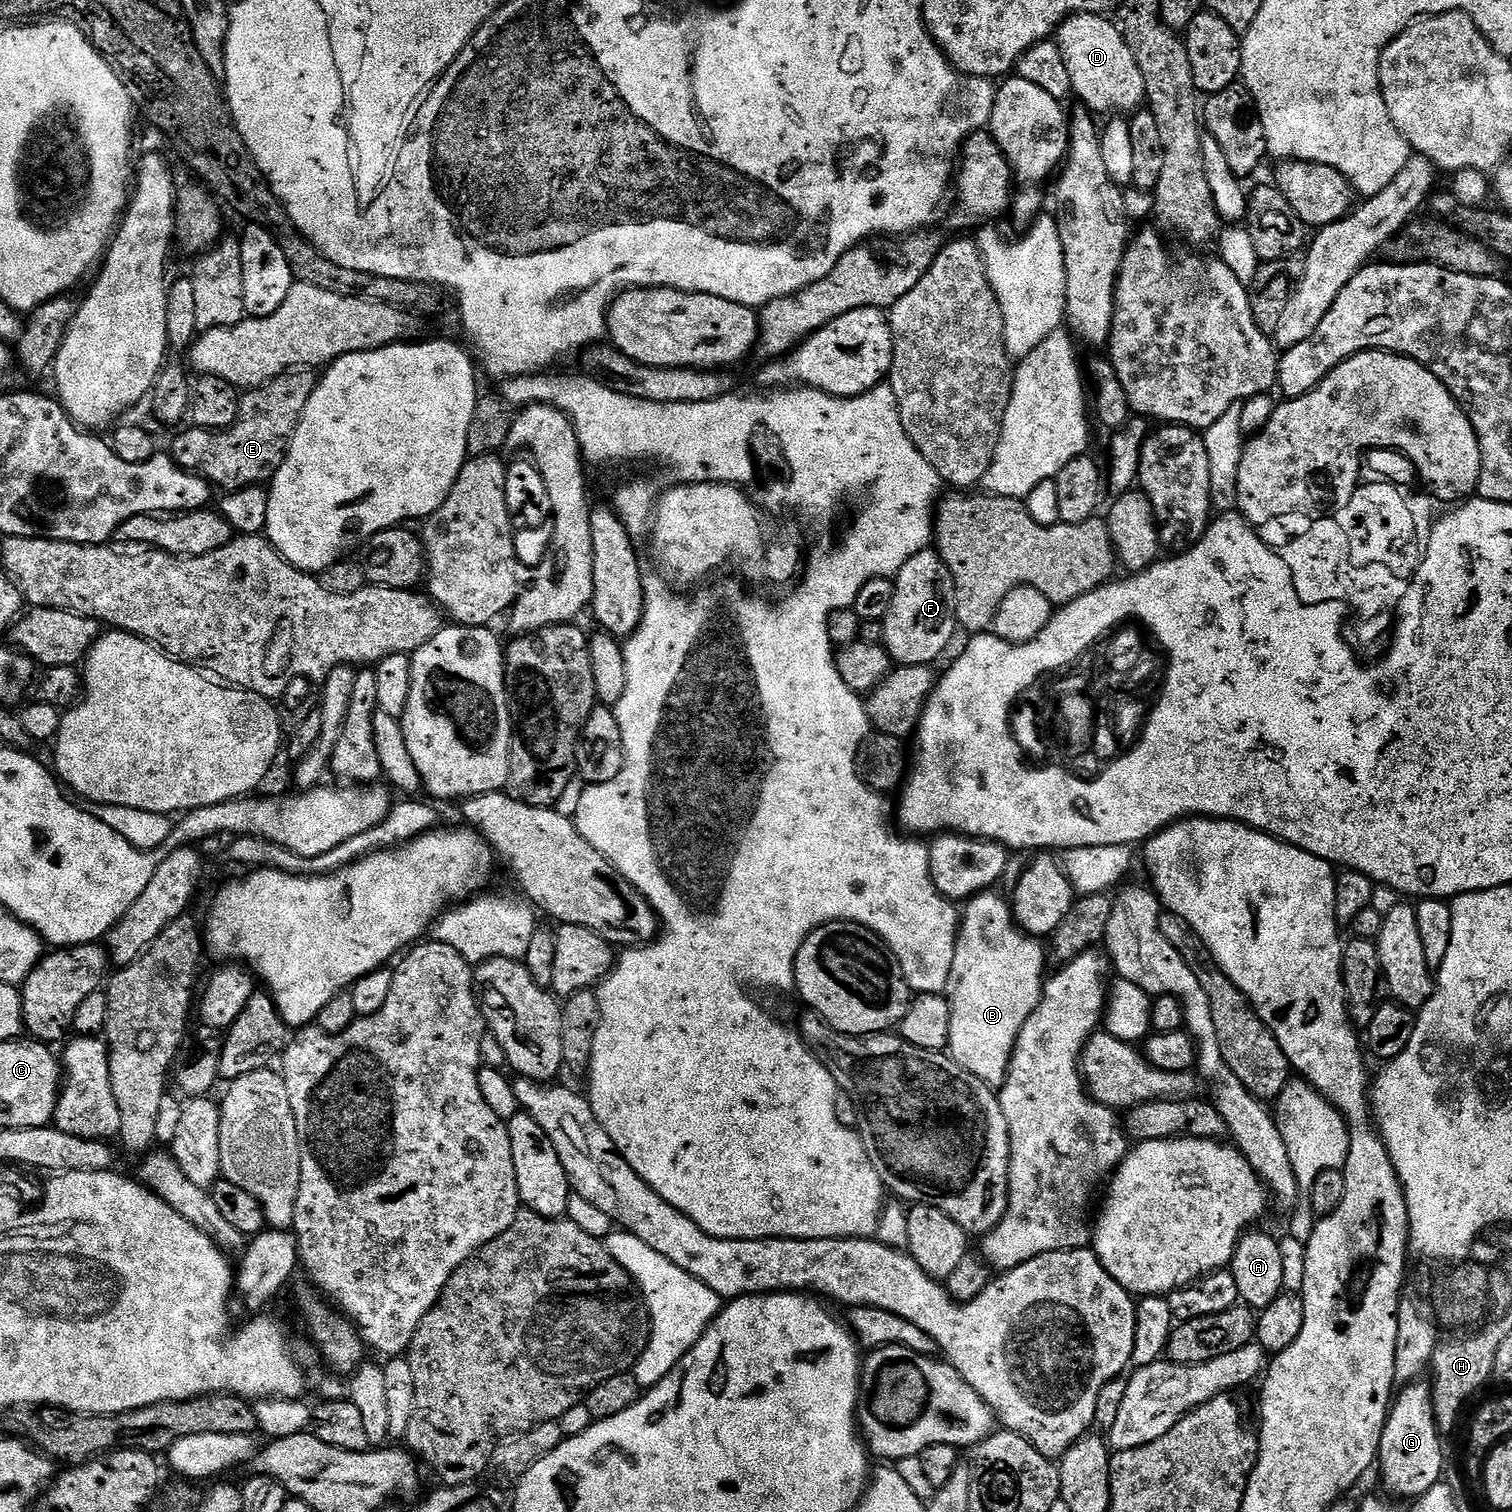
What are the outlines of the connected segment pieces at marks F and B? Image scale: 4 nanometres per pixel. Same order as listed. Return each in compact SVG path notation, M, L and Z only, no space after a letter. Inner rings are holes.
M925 550L914 554L894 577L894 596L882 621L882 641L897 665L935 665L936 659L952 644L958 633L954 578L939 552Z
M996 890L981 892L979 896L972 897L971 900L963 905L960 930L956 933L956 945L954 946L954 966L950 966L950 982L946 989L948 1005L950 1006L950 1042L948 1043L947 1051L953 1060L958 1061L970 1074L982 1078L982 1082L993 1090L999 1089L1000 1085L1007 1081L1008 1067L1012 1059L1014 1059L1018 1034L1026 1026L1026 1022L1032 1019L1033 1010L1040 1005L1040 998L1046 992L1046 975L1044 976L1044 956L1046 960L1045 945L1043 948L1040 945L1043 943L1037 937L1029 936L1027 932L1020 930L1016 924L1016 920L1012 917L1011 903L1005 897L1003 900L998 893L999 891Z

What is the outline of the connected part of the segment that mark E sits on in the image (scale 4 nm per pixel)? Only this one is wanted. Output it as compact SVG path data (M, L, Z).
M289 370L262 386L247 389L239 397L237 418L232 425L219 431L188 426L172 440L172 459L179 468L201 476L224 492L255 488L271 481L286 458L288 443L317 379L317 373L312 370Z

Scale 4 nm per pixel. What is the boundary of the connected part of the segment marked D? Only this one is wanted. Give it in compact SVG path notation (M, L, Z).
M1079 12L1068 16L1060 23L1054 33L1054 43L1060 47L1062 58L1066 58L1066 70L1070 70L1070 82L1075 99L1089 113L1112 112L1108 114L1131 114L1145 103L1144 79L1142 70L1138 70L1138 62L1134 62L1134 54L1130 54L1130 46L1126 46L1126 38L1119 27L1111 24L1109 17L1094 12Z

